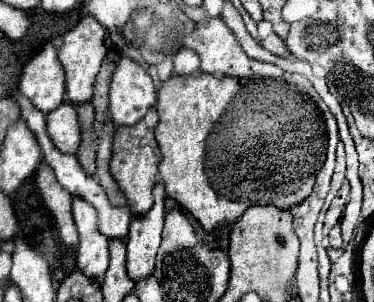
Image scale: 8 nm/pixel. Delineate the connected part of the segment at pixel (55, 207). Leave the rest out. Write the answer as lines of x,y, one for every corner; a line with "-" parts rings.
43,160
39,162
35,182
39,188
41,200
55,216
61,240
67,244
67,248
77,248
79,238
77,238
73,216
71,216
71,194
67,194
67,190
63,190
59,182
55,182
55,174
51,174
51,166
47,166
47,162

